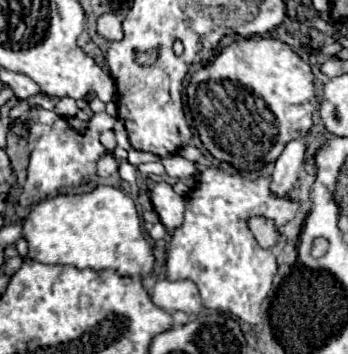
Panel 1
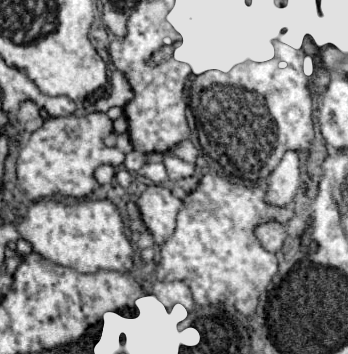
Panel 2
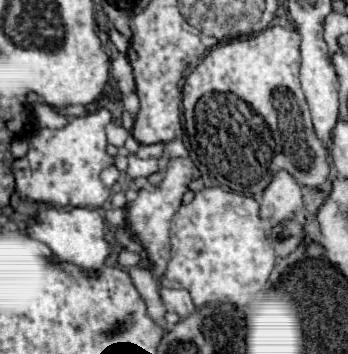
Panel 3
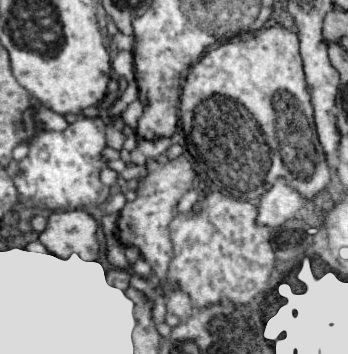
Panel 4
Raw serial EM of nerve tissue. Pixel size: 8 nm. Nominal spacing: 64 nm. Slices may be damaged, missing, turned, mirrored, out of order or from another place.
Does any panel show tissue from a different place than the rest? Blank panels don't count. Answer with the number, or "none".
none

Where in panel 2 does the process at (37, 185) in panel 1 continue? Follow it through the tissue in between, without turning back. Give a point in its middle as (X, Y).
(61, 158)

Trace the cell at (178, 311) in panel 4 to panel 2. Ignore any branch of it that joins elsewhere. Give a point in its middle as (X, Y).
(165, 296)

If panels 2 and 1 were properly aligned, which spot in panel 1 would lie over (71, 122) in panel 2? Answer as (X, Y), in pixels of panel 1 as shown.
(75, 121)

